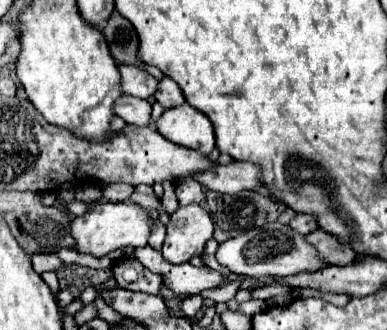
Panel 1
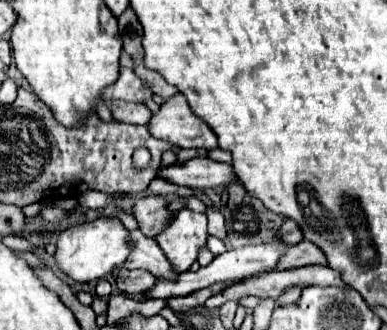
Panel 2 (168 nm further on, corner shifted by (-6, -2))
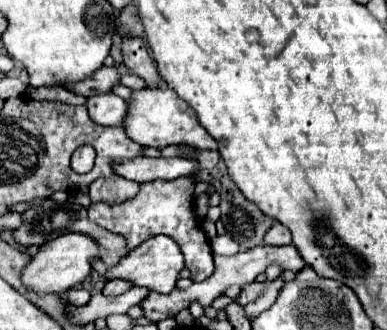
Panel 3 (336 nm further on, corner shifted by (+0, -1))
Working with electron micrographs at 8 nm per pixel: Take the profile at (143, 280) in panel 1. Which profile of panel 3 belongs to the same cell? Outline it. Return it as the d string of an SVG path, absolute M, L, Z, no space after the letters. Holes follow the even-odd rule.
M116 279L116 281L106 281L102 293L104 293L104 295L122 295L122 293L128 291L130 287L132 287L132 285L128 285L128 281L120 281L120 279Z

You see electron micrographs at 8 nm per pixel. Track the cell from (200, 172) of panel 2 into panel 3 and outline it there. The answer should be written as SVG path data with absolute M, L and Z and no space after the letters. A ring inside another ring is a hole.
M134 157L128 161L116 161L114 163L116 173L124 179L132 179L138 183L148 183L148 181L172 181L178 177L190 177L198 173L200 163L190 157L174 157L174 159L150 159L150 157Z

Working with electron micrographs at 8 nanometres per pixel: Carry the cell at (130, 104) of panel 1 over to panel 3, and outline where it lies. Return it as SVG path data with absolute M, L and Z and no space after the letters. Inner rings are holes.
M114 93L90 97L86 107L90 119L100 125L122 125L128 115L128 103Z

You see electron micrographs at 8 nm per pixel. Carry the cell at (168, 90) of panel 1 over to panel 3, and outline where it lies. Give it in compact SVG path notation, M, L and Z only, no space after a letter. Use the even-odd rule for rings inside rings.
M134 37L134 39L122 39L122 55L124 55L124 65L130 69L130 73L142 77L148 87L158 87L160 85L160 75L156 71L156 63L150 57L148 45L144 39Z

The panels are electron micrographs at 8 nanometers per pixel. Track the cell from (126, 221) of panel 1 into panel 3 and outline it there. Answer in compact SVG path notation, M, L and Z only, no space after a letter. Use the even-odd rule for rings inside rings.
M64 233L40 247L40 251L32 257L28 267L22 273L22 283L30 289L36 289L36 293L64 293L78 283L82 283L90 271L92 261L100 257L100 245L96 239L84 235L84 233Z

